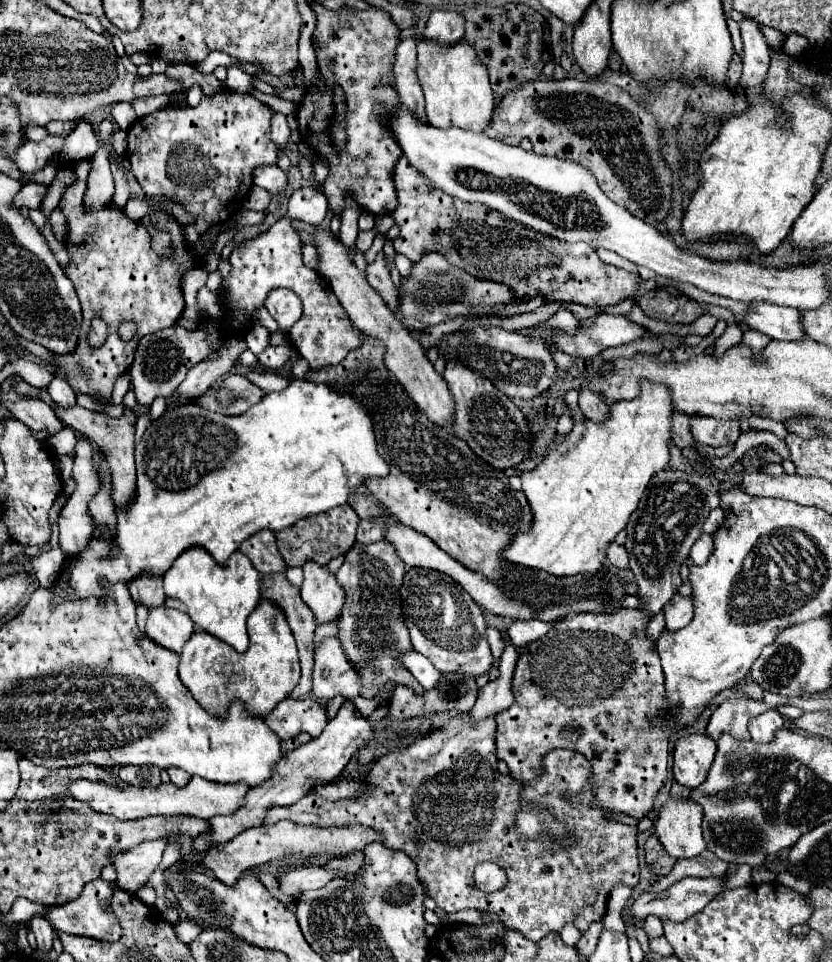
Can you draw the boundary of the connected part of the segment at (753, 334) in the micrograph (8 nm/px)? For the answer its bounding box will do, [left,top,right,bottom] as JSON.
[742,329,770,357]

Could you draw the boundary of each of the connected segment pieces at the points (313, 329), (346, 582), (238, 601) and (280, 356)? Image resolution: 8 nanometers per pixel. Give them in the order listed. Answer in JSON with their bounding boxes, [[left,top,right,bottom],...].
[[222,219,364,369],[336,541,424,705],[164,549,262,653],[258,343,290,369]]

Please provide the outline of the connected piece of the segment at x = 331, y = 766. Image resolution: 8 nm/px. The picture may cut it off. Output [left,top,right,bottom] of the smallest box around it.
[178,703,372,865]

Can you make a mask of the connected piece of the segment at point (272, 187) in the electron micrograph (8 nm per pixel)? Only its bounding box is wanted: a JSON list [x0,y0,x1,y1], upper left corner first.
[254,165,286,193]

